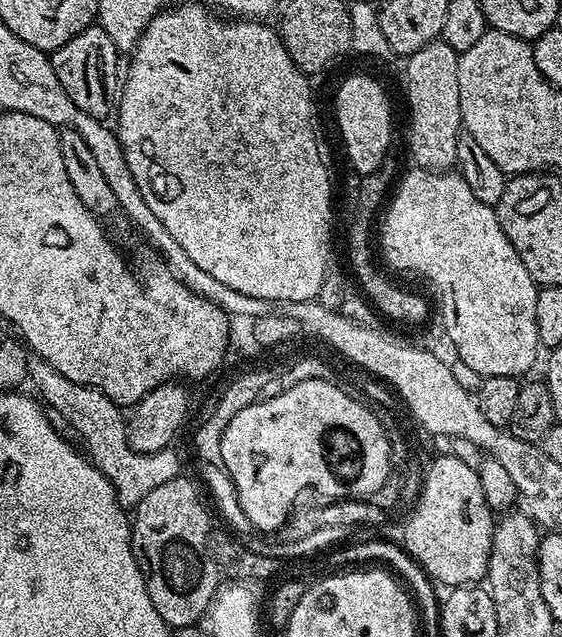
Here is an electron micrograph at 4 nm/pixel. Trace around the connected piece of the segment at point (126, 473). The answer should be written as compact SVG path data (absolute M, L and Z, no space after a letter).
M35 354L28 360L28 377L29 383L33 384L40 394L39 399L76 430L84 440L87 457L94 467L113 484L118 503L123 509L133 510L153 489L166 484L170 479L179 477L180 462L172 452L173 449L156 451L155 454L135 452L131 442L127 440L127 419L121 407L115 405L94 386L76 384L75 381L56 371L52 364L48 364Z

